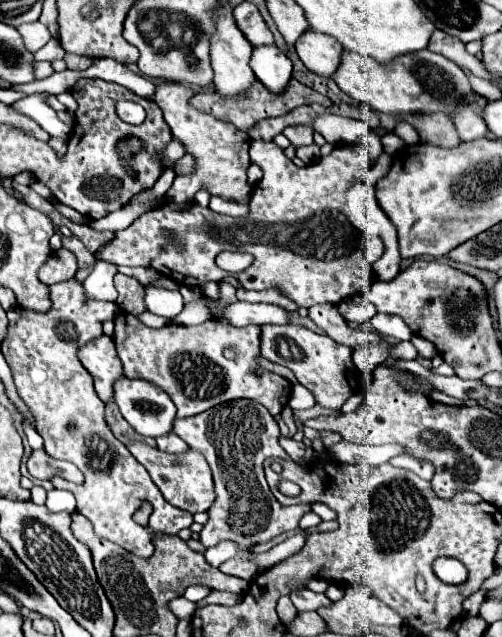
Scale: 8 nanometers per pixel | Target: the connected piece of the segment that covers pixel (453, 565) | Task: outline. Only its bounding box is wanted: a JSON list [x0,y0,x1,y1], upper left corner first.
[435,558,467,584]

